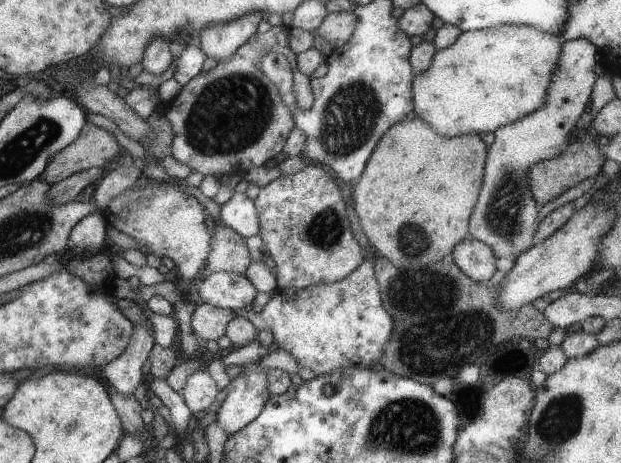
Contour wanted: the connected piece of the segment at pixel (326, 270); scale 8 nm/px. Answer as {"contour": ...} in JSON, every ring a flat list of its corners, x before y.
{"contour":[[306,165,293,175,280,175,262,186,254,199,259,214,260,237,266,254,274,262,277,289,303,288,309,285,336,283,352,273,363,261,360,247,350,231,344,201,338,187,322,167]]}

